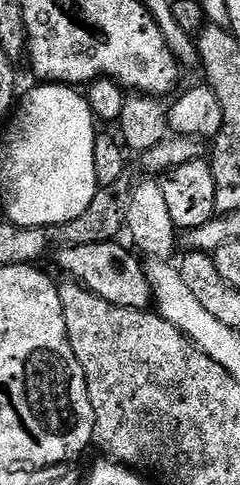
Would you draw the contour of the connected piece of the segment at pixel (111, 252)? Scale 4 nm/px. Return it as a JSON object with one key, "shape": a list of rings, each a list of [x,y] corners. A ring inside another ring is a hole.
{"shape":[[[113,241],[64,248],[57,254],[59,266],[67,273],[68,279],[78,282],[101,300],[109,300],[109,304],[124,306],[130,310],[147,310],[153,302],[153,291],[147,279],[144,263],[139,263],[140,259],[130,249],[127,251],[119,245],[118,241]]]}

